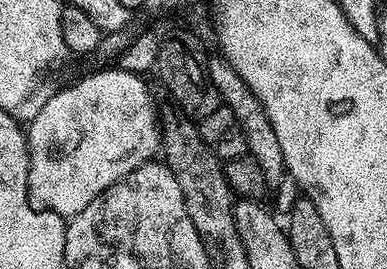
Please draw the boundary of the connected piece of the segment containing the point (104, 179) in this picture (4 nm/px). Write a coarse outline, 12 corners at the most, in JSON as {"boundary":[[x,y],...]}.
{"boundary":[[129,68],[61,86],[28,123],[32,208],[63,219],[162,147]]}

